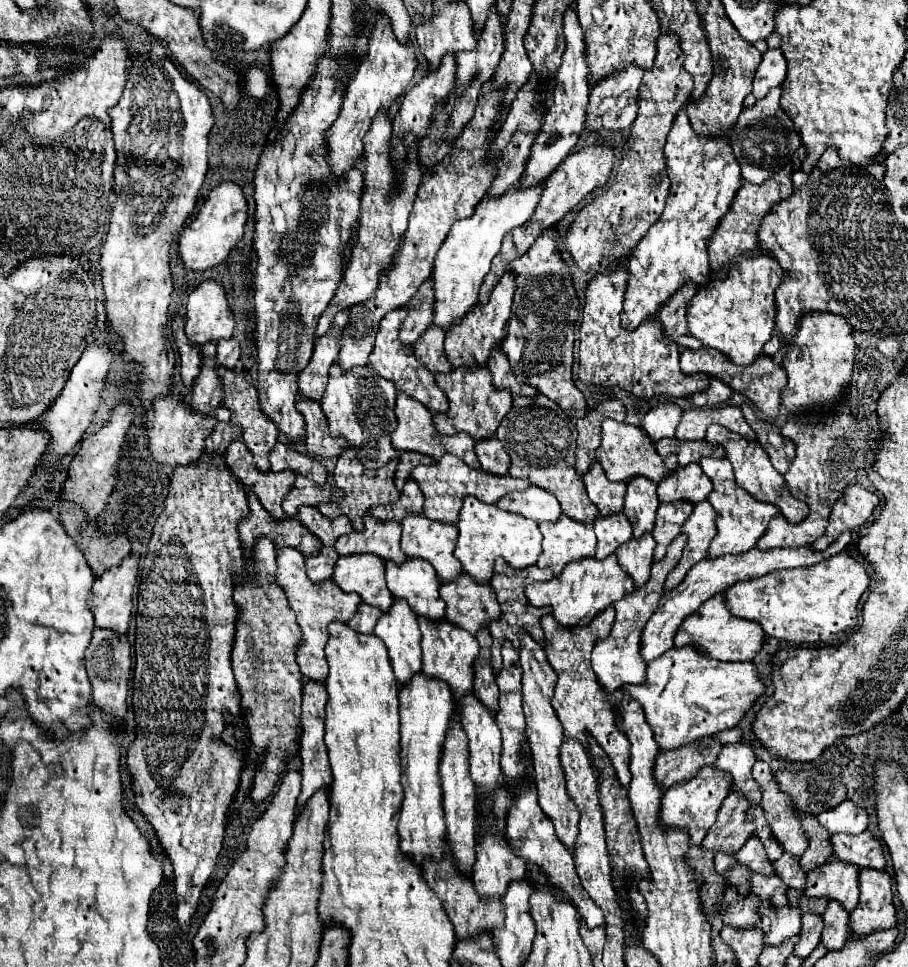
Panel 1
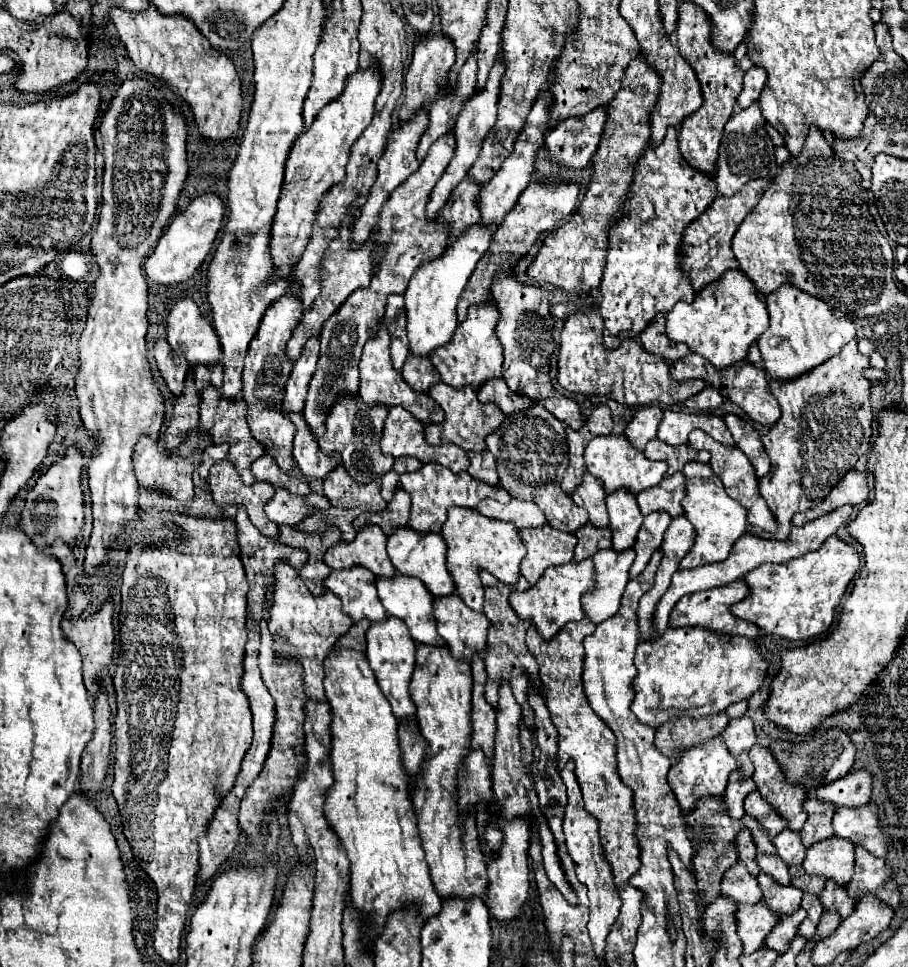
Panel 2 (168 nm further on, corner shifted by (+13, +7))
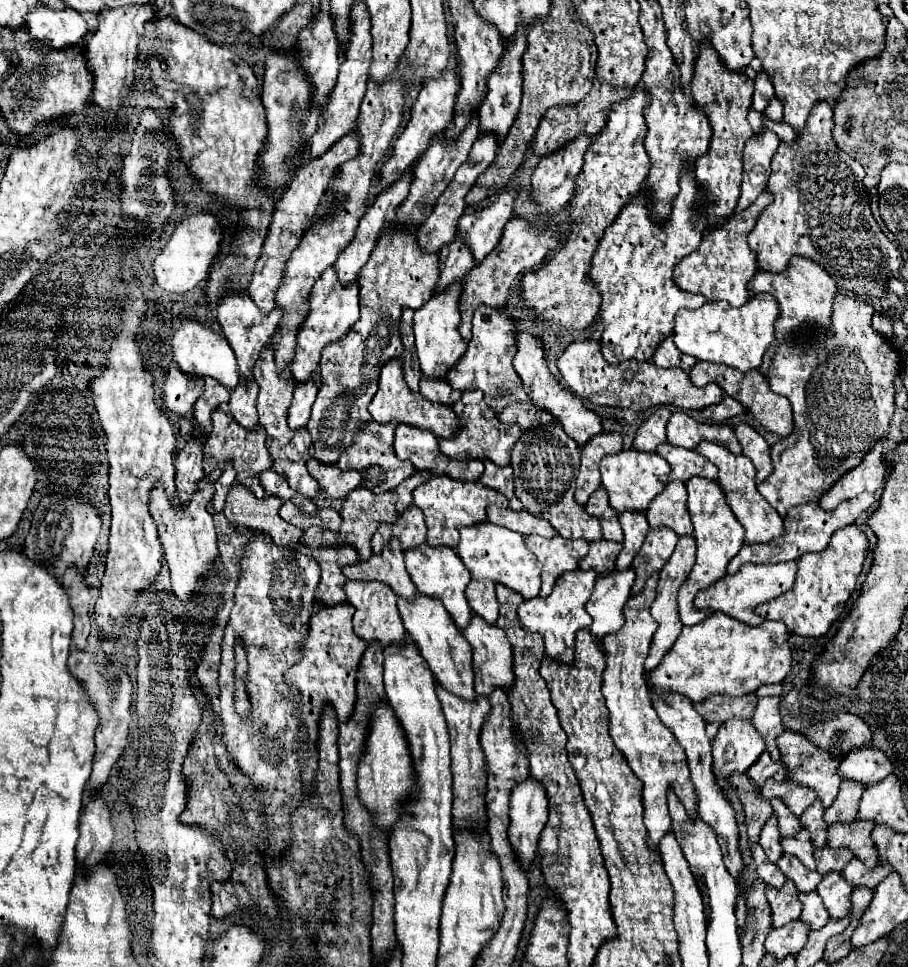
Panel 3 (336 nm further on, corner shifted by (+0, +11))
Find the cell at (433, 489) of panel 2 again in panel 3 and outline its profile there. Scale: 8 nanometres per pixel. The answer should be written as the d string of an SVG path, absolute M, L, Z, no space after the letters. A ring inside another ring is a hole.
M439 474L439 476L431 476L427 482L423 482L421 486L417 486L413 490L413 502L415 506L419 506L425 514L425 522L427 522L427 542L431 546L457 546L457 528L459 526L471 526L477 522L485 522L487 514L485 508L489 504L497 504L507 508L509 500L505 494L499 494L493 488L483 486L481 482L465 482L465 480L455 480L451 476Z

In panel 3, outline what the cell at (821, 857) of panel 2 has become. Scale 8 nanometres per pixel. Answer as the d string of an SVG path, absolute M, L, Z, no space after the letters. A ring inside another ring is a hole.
M855 820L847 826L829 826L827 846L833 850L851 850L855 858L859 858L867 868L877 866L877 850L871 842L871 822Z

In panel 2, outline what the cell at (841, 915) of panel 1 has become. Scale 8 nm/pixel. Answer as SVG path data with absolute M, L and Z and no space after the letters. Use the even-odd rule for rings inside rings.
M828 878L826 888L820 894L820 902L826 910L838 910L842 918L846 918L854 910L854 898L846 894L846 886L840 886L836 880Z

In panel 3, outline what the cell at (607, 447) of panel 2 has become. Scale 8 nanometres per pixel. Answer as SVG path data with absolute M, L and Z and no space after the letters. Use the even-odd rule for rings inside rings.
M635 448L621 450L617 454L607 454L601 460L601 482L607 488L609 502L617 512L625 510L647 510L649 502L663 492L665 484L661 482L661 476L669 474L671 466L657 454L657 452L639 452Z

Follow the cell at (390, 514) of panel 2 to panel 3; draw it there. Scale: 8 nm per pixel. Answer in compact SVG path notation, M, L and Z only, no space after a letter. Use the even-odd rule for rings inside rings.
M411 504L409 510L405 510L401 516L397 516L397 522L381 524L377 528L377 532L373 534L373 540L371 540L373 552L379 554L379 550L383 550L383 546L387 544L387 540L391 536L399 538L399 542L403 544L403 550L423 544L425 542L423 512L415 504Z

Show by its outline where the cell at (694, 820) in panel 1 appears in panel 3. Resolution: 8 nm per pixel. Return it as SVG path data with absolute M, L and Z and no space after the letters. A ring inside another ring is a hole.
M731 720L721 724L711 746L715 778L729 778L733 772L745 774L765 750L765 742L751 726L751 720Z

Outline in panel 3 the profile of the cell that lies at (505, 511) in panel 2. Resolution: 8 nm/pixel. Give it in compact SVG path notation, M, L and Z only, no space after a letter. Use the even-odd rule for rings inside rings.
M489 506L487 508L487 520L493 522L493 524L497 524L497 526L521 532L523 536L527 536L527 534L539 534L539 536L551 538L551 536L557 534L555 528L551 528L551 522L547 522L545 518L539 518L535 514L529 514L527 510Z

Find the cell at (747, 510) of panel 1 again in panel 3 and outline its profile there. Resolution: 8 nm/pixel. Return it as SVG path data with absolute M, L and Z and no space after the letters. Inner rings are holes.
M701 476L689 478L687 492L689 492L687 506L691 512L691 522L695 526L693 536L697 542L697 562L679 590L679 616L681 616L683 624L691 626L691 624L703 622L703 618L707 618L711 614L711 610L695 610L693 598L697 596L699 590L705 590L707 586L711 586L713 582L717 582L719 578L725 576L723 570L727 568L731 558L737 556L737 552L743 548L745 528L739 524L737 516L733 514L729 502L727 502L727 494L723 494L723 488L717 480L701 478Z

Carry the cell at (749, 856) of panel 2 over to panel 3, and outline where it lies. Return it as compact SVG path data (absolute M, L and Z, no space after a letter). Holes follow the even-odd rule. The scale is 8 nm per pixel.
M771 816L767 822L765 822L765 826L763 826L763 830L761 830L761 840L759 840L759 844L763 846L763 850L765 850L765 854L767 854L767 860L769 862L777 862L779 858L781 858L781 854L783 854L783 850L781 850L781 846L779 846L779 828L777 828L777 822L775 822L775 816Z

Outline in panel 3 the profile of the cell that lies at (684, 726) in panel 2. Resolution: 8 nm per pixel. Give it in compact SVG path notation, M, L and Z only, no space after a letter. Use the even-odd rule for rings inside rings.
M745 694L743 698L707 698L707 702L695 704L695 710L705 718L705 722L723 724L733 718L751 718L757 706L755 694Z

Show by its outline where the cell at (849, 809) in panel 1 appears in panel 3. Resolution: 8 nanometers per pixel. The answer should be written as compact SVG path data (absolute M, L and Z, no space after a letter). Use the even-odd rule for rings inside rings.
M875 746L853 750L839 766L841 780L851 780L863 786L873 786L891 774L891 762Z

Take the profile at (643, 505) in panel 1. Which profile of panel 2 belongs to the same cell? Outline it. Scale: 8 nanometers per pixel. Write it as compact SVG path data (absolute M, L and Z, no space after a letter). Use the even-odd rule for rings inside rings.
M618 490L606 496L606 506L610 514L612 550L624 552L634 546L638 528L642 526L642 514L638 510L636 498L624 490Z

